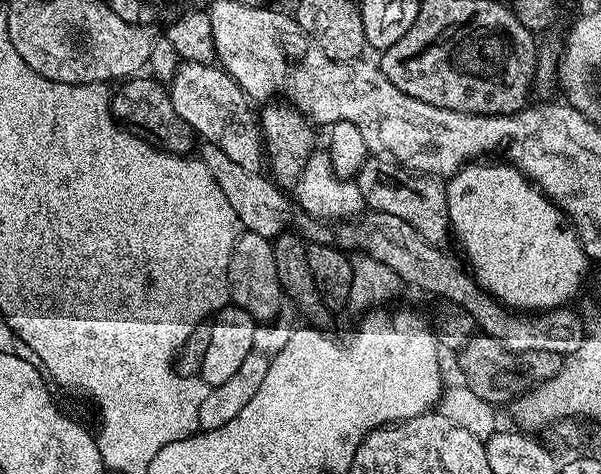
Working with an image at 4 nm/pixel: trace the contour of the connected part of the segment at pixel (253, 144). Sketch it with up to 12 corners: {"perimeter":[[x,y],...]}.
{"perimeter":[[181,63],[174,110],[197,137],[261,171],[260,121],[215,63]]}

